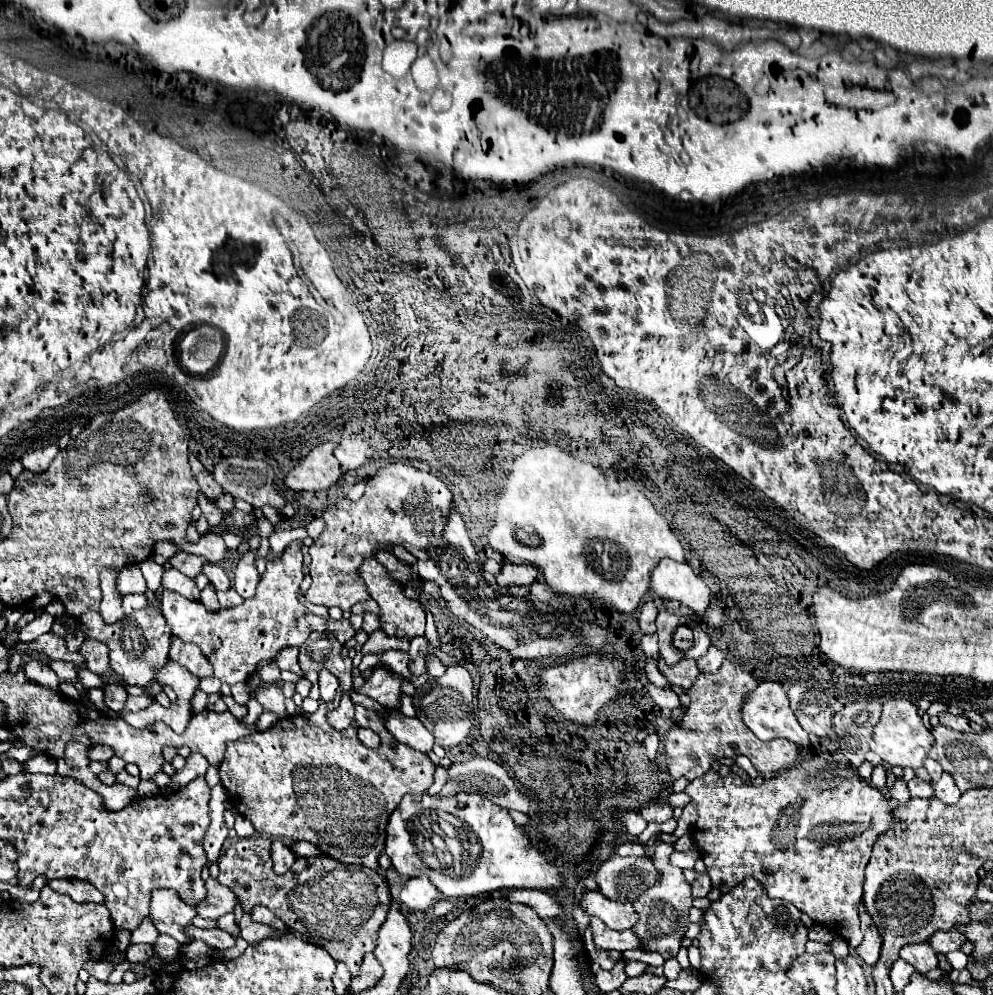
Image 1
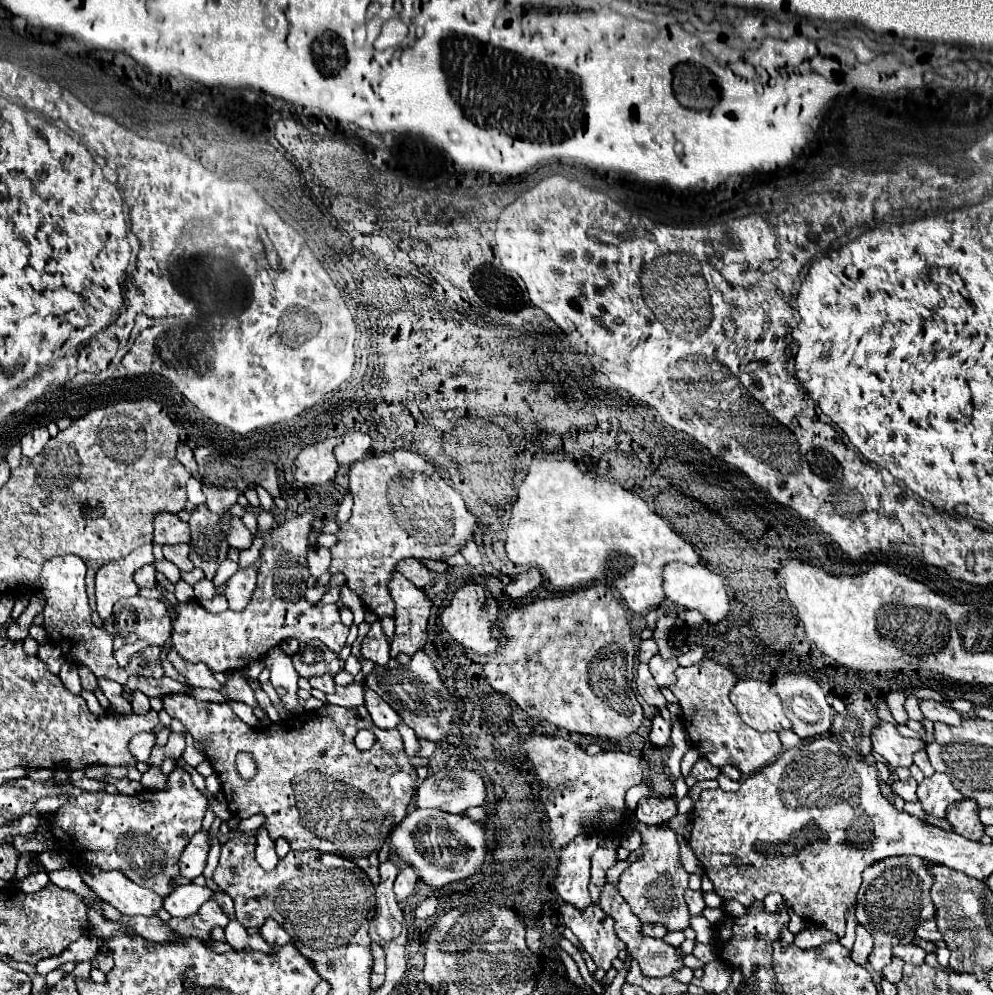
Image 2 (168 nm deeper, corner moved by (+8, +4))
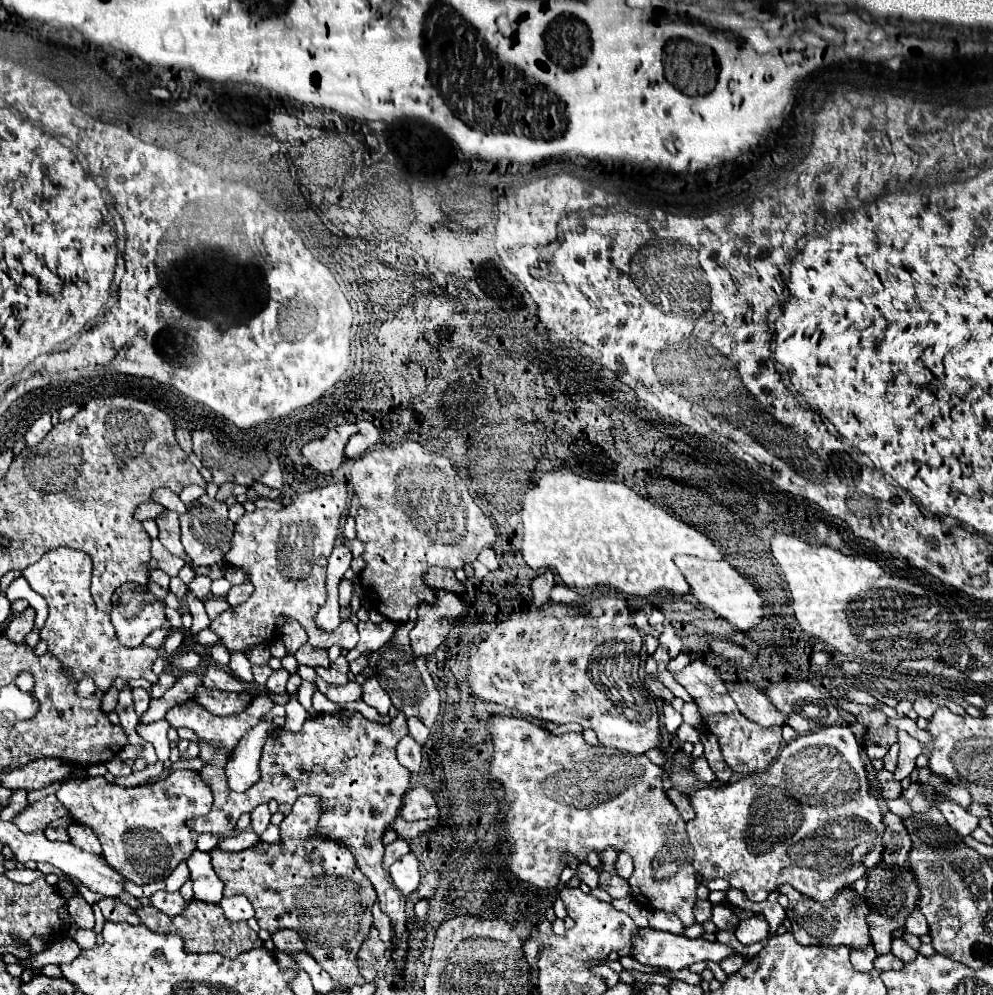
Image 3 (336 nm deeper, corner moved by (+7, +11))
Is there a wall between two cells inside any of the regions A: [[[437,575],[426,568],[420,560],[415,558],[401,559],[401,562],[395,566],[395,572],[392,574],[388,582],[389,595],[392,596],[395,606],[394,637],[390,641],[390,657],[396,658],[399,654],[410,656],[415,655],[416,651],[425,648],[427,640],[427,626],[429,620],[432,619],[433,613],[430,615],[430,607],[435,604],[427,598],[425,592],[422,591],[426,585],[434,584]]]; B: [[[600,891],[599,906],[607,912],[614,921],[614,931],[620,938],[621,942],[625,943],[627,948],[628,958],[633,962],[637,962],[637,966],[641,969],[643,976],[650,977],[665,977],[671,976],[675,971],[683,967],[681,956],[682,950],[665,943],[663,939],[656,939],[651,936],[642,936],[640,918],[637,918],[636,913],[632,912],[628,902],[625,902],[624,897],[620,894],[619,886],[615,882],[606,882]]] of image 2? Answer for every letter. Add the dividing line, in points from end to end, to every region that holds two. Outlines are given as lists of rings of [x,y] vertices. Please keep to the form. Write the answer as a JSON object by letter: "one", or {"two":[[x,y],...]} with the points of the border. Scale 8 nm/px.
{"A":{"two":[[395,571],[397,570],[421,588]]},"B":"one"}

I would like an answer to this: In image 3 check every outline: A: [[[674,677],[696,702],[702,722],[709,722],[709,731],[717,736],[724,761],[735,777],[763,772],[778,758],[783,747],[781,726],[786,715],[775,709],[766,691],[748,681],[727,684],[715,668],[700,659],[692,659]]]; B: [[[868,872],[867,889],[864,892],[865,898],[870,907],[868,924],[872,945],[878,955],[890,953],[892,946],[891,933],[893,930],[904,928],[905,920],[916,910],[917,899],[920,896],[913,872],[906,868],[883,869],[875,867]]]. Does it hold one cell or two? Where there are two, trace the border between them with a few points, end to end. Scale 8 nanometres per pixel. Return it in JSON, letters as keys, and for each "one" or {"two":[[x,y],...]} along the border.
{"A":{"two":[[727,684],[727,691],[736,707],[749,720],[762,726],[780,726]]},"B":"one"}

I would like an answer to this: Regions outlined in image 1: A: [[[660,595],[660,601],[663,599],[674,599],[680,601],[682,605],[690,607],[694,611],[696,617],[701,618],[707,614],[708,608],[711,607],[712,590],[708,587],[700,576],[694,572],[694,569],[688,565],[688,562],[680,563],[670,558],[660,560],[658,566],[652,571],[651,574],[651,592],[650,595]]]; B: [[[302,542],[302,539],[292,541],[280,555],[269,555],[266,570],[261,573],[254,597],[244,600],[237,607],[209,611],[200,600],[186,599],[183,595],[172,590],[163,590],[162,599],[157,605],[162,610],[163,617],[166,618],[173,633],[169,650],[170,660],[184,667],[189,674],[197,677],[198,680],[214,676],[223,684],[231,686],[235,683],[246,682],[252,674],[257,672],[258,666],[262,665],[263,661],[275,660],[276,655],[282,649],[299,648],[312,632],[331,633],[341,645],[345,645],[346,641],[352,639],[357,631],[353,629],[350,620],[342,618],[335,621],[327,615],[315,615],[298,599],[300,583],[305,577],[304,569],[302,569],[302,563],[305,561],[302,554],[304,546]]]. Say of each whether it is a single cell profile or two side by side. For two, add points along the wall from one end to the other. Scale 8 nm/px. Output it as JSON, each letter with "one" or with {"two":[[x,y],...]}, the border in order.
{"A":"one","B":{"two":[[173,636],[194,643],[210,663],[214,675]]}}

